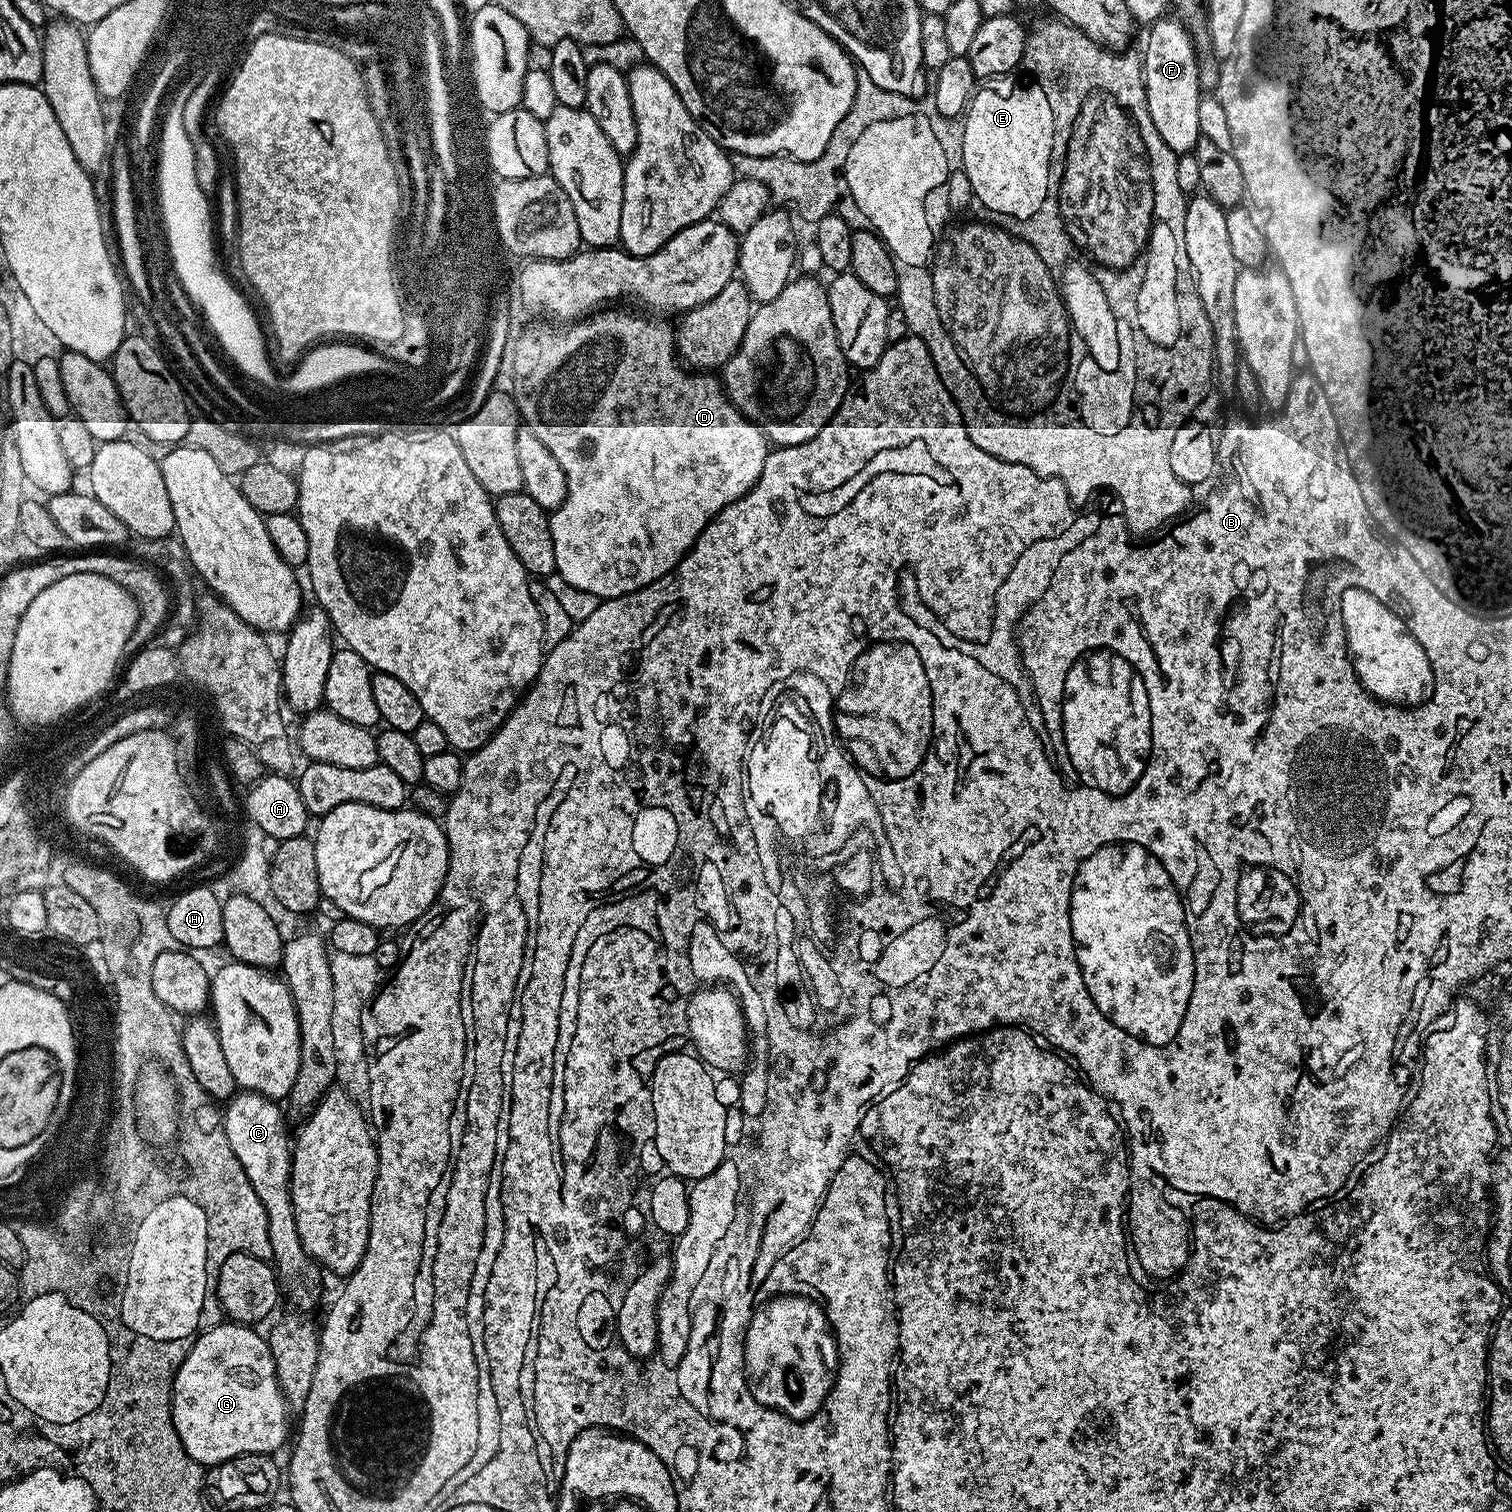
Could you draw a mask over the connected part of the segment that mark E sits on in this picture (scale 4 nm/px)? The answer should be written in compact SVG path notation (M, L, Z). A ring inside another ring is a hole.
M1009 74L1004 76L1004 82L994 84L994 88L984 86L977 89L963 120L962 164L975 196L988 209L1003 214L1002 218L1011 222L1020 223L1028 220L1028 216L1056 216L1054 190L1058 172L1048 170L1051 121L1048 103L1042 92L1030 85L1023 85L1017 77Z

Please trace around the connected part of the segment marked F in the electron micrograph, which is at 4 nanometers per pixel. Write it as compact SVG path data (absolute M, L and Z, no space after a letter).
M1164 16L1149 27L1146 50L1142 52L1147 119L1175 153L1187 155L1201 138L1198 124L1198 106L1202 97L1201 67L1192 36L1179 19L1172 18Z

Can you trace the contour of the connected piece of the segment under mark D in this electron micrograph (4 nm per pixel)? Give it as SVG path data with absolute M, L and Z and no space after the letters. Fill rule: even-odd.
M608 306L599 312L592 313L591 316L585 316L575 322L565 323L563 326L548 326L552 328L532 328L529 332L524 332L520 337L515 337L514 347L510 352L510 364L512 360L512 385L510 391L516 398L516 408L520 411L523 423L530 429L534 430L534 434L538 434L538 438L542 438L542 446L546 446L546 450L550 450L550 454L554 454L554 458L558 458L558 466L562 466L564 477L566 478L566 498L560 503L560 507L555 509L549 515L548 521L550 522L550 534L554 538L554 562L556 563L556 576L559 579L564 579L566 583L572 588L577 588L580 592L589 592L590 595L596 596L595 598L611 598L613 596L625 596L627 592L637 592L639 588L645 588L647 584L652 584L659 576L664 576L671 570L671 568L678 563L678 561L692 549L692 544L699 538L700 532L713 518L720 513L723 508L728 504L733 504L735 500L743 500L744 496L753 488L758 482L758 478L762 474L762 466L766 462L768 453L770 451L770 441L764 435L764 431L756 424L752 424L745 418L744 415L734 407L731 400L728 398L728 393L724 391L724 385L719 379L716 380L715 375L701 374L696 370L685 370L682 367L681 361L678 359L676 351L676 334L673 325L667 324L667 319L664 318L649 318L644 314L637 314L632 310L625 310L623 307ZM616 528L620 532L628 532L633 528L636 531L636 536L641 540L644 545L641 546L637 552L632 552L632 548L628 544L616 544Z

